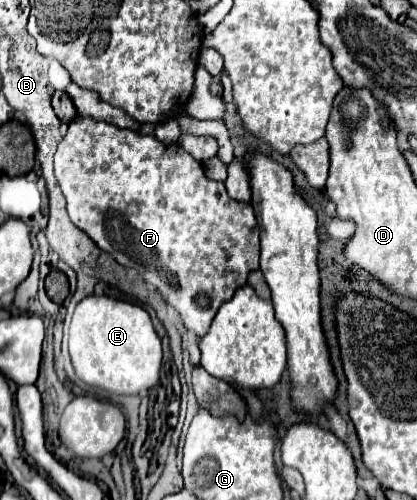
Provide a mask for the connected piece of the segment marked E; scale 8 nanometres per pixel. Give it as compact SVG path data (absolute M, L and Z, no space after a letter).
M89 295L75 307L69 327L69 353L75 375L91 385L117 395L141 395L159 385L163 349L151 317L139 305L105 295Z

